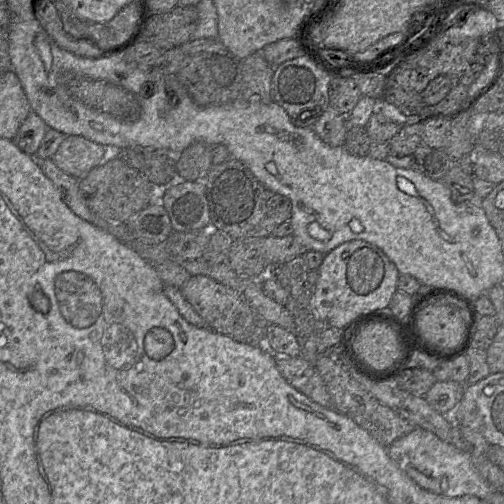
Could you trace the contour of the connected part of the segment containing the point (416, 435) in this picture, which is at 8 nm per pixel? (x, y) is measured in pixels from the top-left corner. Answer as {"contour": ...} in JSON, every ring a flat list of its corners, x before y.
{"contour":[[416,427,407,435,386,447,389,457,417,485,432,493,447,497,476,496,487,499,496,490,479,473,473,464,473,457,486,456,490,445,485,438,469,429,460,429,471,450,460,450,453,444,441,440,434,433]]}

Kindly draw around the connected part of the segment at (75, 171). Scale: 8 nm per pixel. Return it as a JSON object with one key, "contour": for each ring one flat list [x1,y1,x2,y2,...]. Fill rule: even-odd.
{"contour":[[66,135,52,160,63,172,80,180,102,163,105,146,82,136]]}

